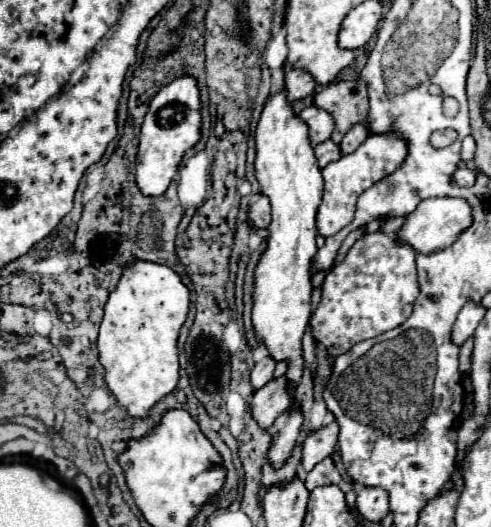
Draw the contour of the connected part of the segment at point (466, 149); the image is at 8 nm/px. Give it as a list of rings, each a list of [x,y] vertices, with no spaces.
[[[467,136],[463,140],[463,148],[461,148],[461,160],[467,164],[467,162],[473,162],[473,156],[475,156],[475,140],[471,136]]]

